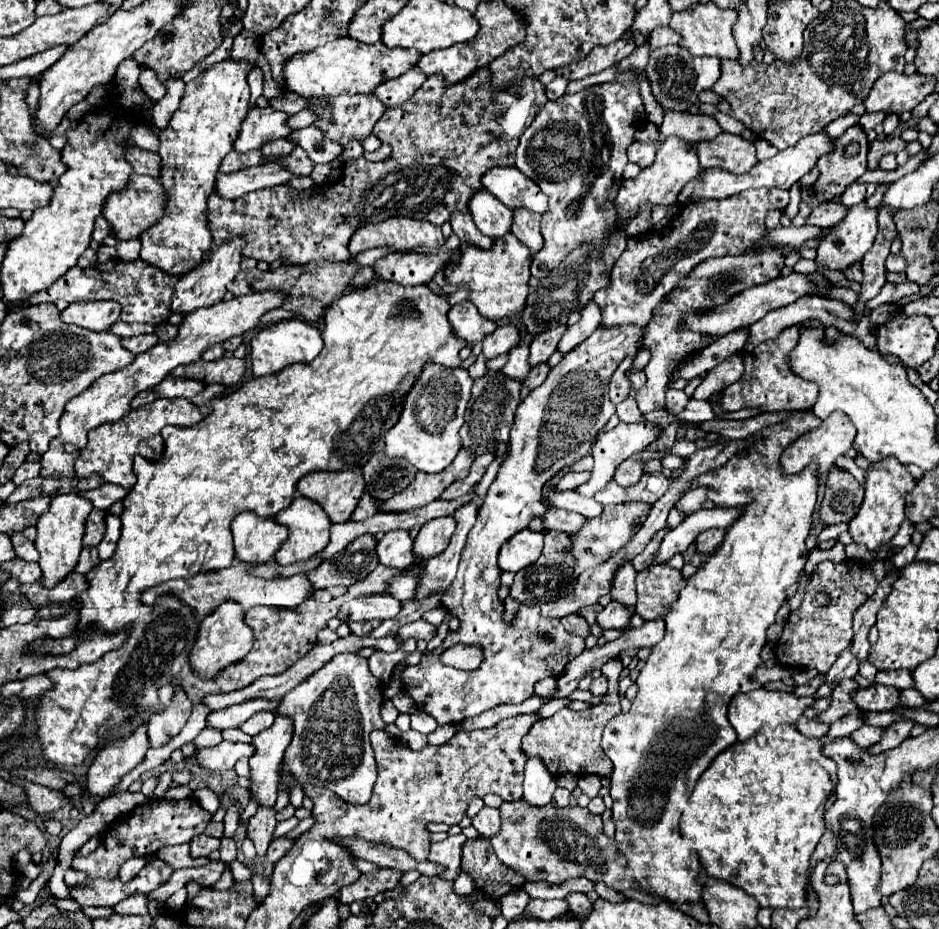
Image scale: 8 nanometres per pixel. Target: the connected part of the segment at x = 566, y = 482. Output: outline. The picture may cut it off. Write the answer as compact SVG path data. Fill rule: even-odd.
M569 471L569 473L565 473L565 475L561 477L561 481L557 483L555 491L557 491L557 493L563 493L563 491L569 491L569 489L575 489L577 485L585 483L587 479L589 479L589 473L573 473L573 471Z

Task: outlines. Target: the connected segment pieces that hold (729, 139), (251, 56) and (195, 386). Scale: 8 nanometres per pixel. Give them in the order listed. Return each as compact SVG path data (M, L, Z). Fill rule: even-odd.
M719 133L713 141L699 141L697 153L701 169L725 169L735 175L749 171L757 163L755 145L731 133Z
M243 29L233 41L233 49L231 49L229 59L247 61L247 63L251 63L255 67L257 57L259 57L259 39L257 39L257 35Z
M165 377L165 381L161 381L153 389L141 391L131 401L131 407L137 409L137 407L147 405L147 403L159 399L159 397L185 397L185 399L193 399L203 389L205 389L205 383L201 383L201 381L193 381L193 379L187 379L187 377Z

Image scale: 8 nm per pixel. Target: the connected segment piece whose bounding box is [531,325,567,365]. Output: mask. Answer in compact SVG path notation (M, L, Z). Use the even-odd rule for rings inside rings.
M559 325L555 329L549 329L537 335L531 343L531 365L539 365L541 361L547 361L555 351L555 347L559 345L565 331L567 331L567 325Z

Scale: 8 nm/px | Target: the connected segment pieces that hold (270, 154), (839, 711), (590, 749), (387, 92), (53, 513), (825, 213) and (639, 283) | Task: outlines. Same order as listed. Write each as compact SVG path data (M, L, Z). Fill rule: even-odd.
M279 139L279 141L273 141L273 143L269 143L269 145L263 145L263 149L261 149L261 153L267 157L267 159L277 159L277 157L285 157L291 149L293 149L295 145L289 141L289 139Z
M843 679L843 681L833 689L833 693L831 693L831 707L827 709L827 713L823 713L823 715L819 717L819 721L823 721L823 723L833 723L833 721L837 721L839 717L855 711L857 705L853 705L849 693L851 693L853 689L857 689L857 687L859 687L859 685L855 683L855 679Z
M613 659L613 661L607 661L601 667L601 671L603 671L603 675L609 677L609 693L599 705L595 705L587 711L561 709L549 719L539 719L533 725L531 733L523 737L525 755L527 757L533 757L533 755L543 757L543 761L547 763L547 767L553 775L563 775L563 773L589 775L589 773L595 773L595 775L603 777L603 775L611 775L611 771L613 771L609 757L605 757L605 753L601 749L601 733L603 733L605 725L609 723L609 719L621 713L619 699L617 699L617 679L619 679L619 673L623 671L623 665L619 659Z
M415 67L409 69L409 73L403 73L401 77L393 79L393 81L385 81L375 89L375 97L385 105L385 107L397 107L407 103L415 91L423 85L427 77Z
M79 493L51 497L49 511L43 513L37 521L37 539L35 539L35 547L41 555L39 565L43 569L43 577L41 577L43 585L57 585L57 581L69 575L73 571L73 565L77 565L77 557L83 549L81 539L85 533L85 521L91 509L93 509L93 503L81 497Z
M825 201L811 211L805 225L815 225L815 227L837 225L845 215L847 215L847 207L841 205L841 201Z
M761 187L761 189L747 189L741 195L725 197L725 199L699 199L681 205L681 209L669 219L669 223L661 231L647 231L643 235L633 235L627 239L627 249L609 269L609 287L599 289L593 299L603 309L603 325L605 327L621 327L621 325L637 325L645 327L651 321L653 309L671 293L681 279L689 277L689 273L703 261L711 257L725 257L725 255L743 255L749 251L757 241L765 235L765 217L769 211L785 209L789 203L789 191L777 187Z

